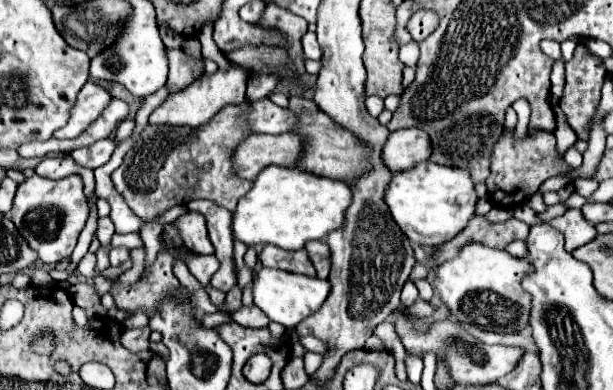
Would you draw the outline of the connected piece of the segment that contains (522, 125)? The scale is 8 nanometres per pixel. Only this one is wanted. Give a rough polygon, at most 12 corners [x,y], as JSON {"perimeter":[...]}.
{"perimeter":[[526,99],[512,107],[518,122],[514,137],[522,139],[527,133],[531,110]]}

